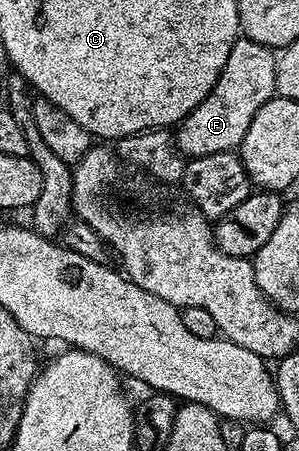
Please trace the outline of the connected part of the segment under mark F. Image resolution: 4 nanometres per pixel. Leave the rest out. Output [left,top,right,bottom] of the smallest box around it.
[176,36,276,159]

